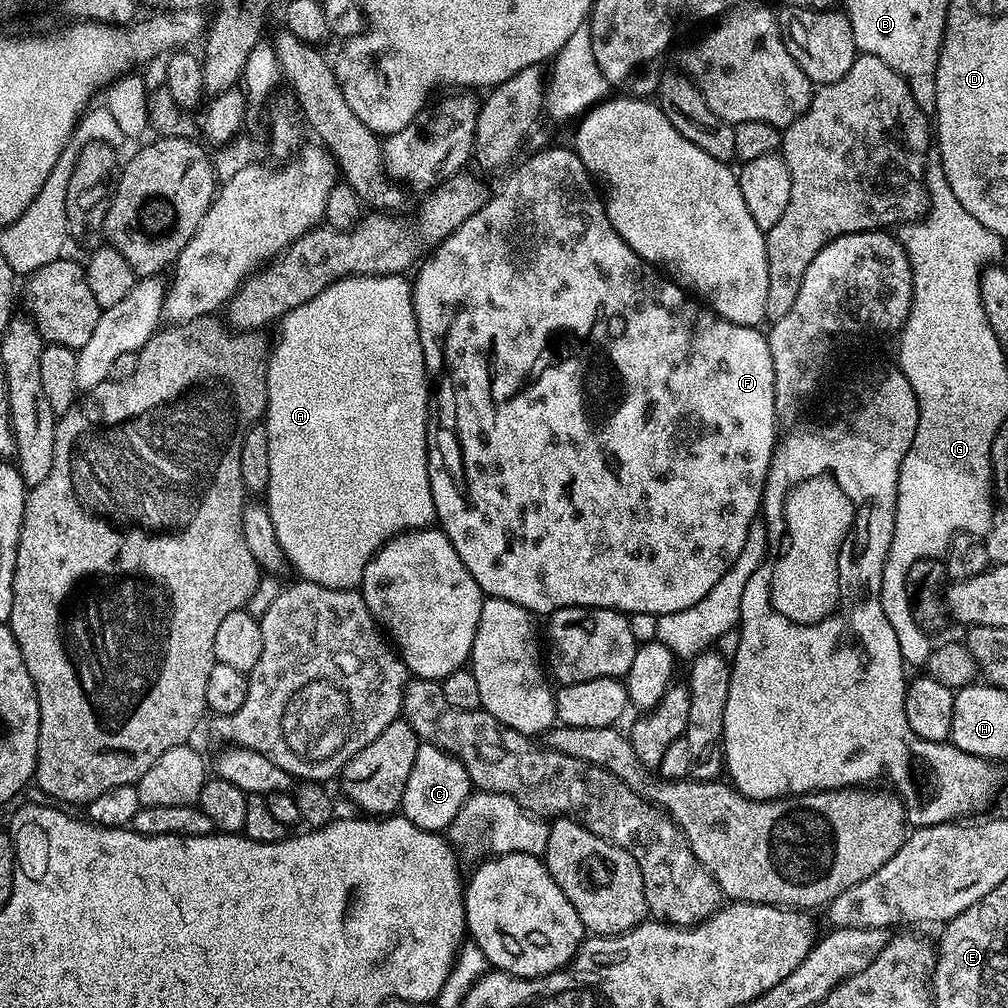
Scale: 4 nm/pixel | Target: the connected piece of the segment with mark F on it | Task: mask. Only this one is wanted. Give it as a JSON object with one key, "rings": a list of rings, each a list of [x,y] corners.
{"rings":[[[568,147],[568,148],[548,148],[548,149],[546,149],[546,150],[545,150],[545,152],[540,152],[540,153],[538,153],[538,154],[537,154],[537,156],[532,156],[532,157],[530,157],[530,158],[529,158],[529,160],[528,160],[528,161],[526,161],[526,162],[525,162],[525,164],[524,164],[524,165],[522,165],[522,166],[521,166],[521,168],[520,168],[520,169],[518,169],[518,170],[517,170],[517,172],[516,172],[516,173],[514,173],[514,174],[513,174],[513,176],[512,176],[512,177],[510,177],[510,178],[509,178],[509,180],[508,180],[508,185],[506,185],[506,186],[505,186],[505,188],[504,188],[504,189],[502,189],[502,190],[501,190],[501,192],[500,192],[500,193],[498,193],[498,194],[497,194],[497,196],[496,196],[496,197],[494,197],[494,198],[493,198],[493,200],[492,200],[492,197],[491,197],[491,199],[489,199],[489,200],[488,200],[488,201],[487,201],[487,202],[485,202],[485,203],[483,203],[483,204],[482,204],[482,205],[481,205],[481,207],[480,207],[480,209],[479,209],[479,210],[478,210],[478,211],[477,211],[477,212],[475,212],[475,213],[474,213],[474,214],[473,214],[473,216],[471,216],[471,217],[470,217],[470,218],[466,218],[466,222],[462,222],[462,226],[458,226],[458,230],[454,230],[454,231],[453,231],[453,232],[452,232],[452,233],[451,233],[451,234],[449,234],[449,236],[447,236],[447,238],[446,238],[446,239],[444,239],[444,240],[442,240],[442,241],[440,241],[440,243],[439,243],[439,244],[437,244],[437,245],[436,245],[436,246],[435,246],[435,248],[434,248],[434,251],[433,251],[433,252],[432,252],[432,253],[434,253],[434,254],[433,254],[433,256],[432,256],[432,257],[430,257],[430,258],[429,258],[429,260],[428,260],[428,261],[426,261],[426,262],[425,262],[425,264],[424,264],[424,265],[422,265],[422,264],[423,264],[423,263],[421,263],[421,264],[420,264],[420,265],[419,265],[419,268],[420,268],[420,267],[421,267],[421,268],[420,268],[420,273],[418,273],[418,274],[417,274],[417,276],[416,276],[416,280],[415,280],[415,279],[413,279],[413,280],[412,280],[412,281],[411,281],[411,285],[412,285],[412,305],[413,305],[413,306],[414,306],[414,314],[415,314],[415,315],[416,315],[416,321],[417,321],[417,322],[418,322],[418,328],[419,328],[419,334],[420,334],[420,341],[421,341],[421,342],[422,342],[422,350],[423,350],[423,351],[424,351],[424,365],[425,365],[425,366],[426,366],[426,367],[427,367],[427,368],[428,368],[428,375],[429,375],[429,377],[431,377],[431,379],[432,379],[432,380],[433,380],[433,381],[434,381],[434,391],[433,391],[433,392],[432,392],[432,393],[431,393],[431,396],[430,396],[430,427],[429,427],[429,430],[428,430],[428,473],[429,473],[429,474],[430,474],[430,490],[431,490],[431,491],[432,491],[432,493],[433,493],[433,494],[434,494],[434,510],[435,510],[435,511],[436,511],[436,520],[437,520],[437,521],[438,521],[438,524],[439,524],[439,527],[440,527],[440,528],[441,528],[441,529],[442,529],[442,530],[443,530],[443,531],[444,531],[444,533],[446,533],[446,534],[447,534],[447,536],[448,536],[448,537],[449,537],[449,538],[450,538],[450,542],[451,542],[451,543],[452,543],[452,545],[453,545],[453,546],[454,546],[454,550],[458,550],[458,558],[462,558],[462,562],[463,562],[463,563],[464,563],[464,565],[465,565],[465,566],[466,566],[466,570],[470,570],[470,574],[471,574],[471,575],[472,575],[472,577],[473,577],[473,578],[474,578],[474,582],[478,582],[478,586],[479,586],[479,587],[480,587],[480,589],[481,589],[481,590],[483,590],[483,591],[484,591],[484,595],[485,595],[485,597],[488,597],[488,598],[502,598],[502,599],[503,599],[503,600],[505,600],[505,601],[506,601],[506,602],[514,602],[514,603],[515,603],[515,604],[517,604],[517,605],[518,605],[518,606],[522,606],[522,607],[523,607],[523,608],[524,608],[524,609],[525,609],[525,610],[526,610],[526,611],[527,611],[527,612],[530,612],[530,613],[533,613],[533,614],[539,614],[539,612],[544,612],[544,613],[543,613],[543,614],[551,614],[551,613],[553,613],[553,612],[556,612],[556,611],[557,611],[557,610],[559,610],[559,608],[614,608],[614,609],[616,609],[616,611],[617,611],[617,612],[622,612],[622,613],[625,613],[625,614],[631,614],[631,613],[634,613],[634,612],[645,612],[645,613],[646,613],[646,614],[654,614],[654,615],[655,615],[655,616],[657,616],[657,617],[658,617],[658,618],[659,618],[659,617],[661,617],[661,616],[668,616],[668,615],[670,615],[670,614],[671,614],[671,612],[681,612],[681,611],[682,611],[682,610],[686,610],[686,609],[687,609],[687,608],[692,608],[692,607],[693,607],[693,606],[695,606],[695,605],[696,605],[696,604],[697,604],[697,603],[698,603],[698,602],[702,602],[702,598],[706,598],[706,594],[710,594],[710,590],[714,590],[714,586],[715,586],[715,585],[716,585],[716,584],[717,584],[717,583],[718,583],[718,581],[720,581],[720,579],[722,579],[722,578],[723,578],[723,577],[724,577],[724,575],[725,575],[725,574],[726,574],[726,570],[730,570],[730,566],[731,566],[731,565],[732,565],[732,563],[734,563],[734,561],[736,561],[736,559],[737,559],[737,558],[738,558],[738,554],[742,554],[742,546],[746,546],[746,534],[747,534],[747,533],[748,533],[748,531],[749,531],[749,530],[750,530],[750,526],[751,526],[751,525],[752,525],[752,524],[753,524],[753,522],[755,522],[755,521],[756,521],[756,520],[757,520],[757,519],[758,519],[758,517],[759,517],[759,516],[760,516],[760,515],[761,515],[761,512],[762,512],[762,505],[763,505],[763,502],[764,502],[764,483],[765,483],[765,482],[766,482],[766,478],[767,478],[767,477],[768,477],[768,471],[770,471],[770,469],[771,469],[771,468],[772,468],[772,457],[773,457],[773,456],[775,456],[775,454],[776,454],[776,449],[777,449],[777,447],[778,447],[778,435],[777,435],[777,436],[776,436],[776,416],[777,416],[777,417],[778,417],[778,409],[777,409],[777,406],[776,406],[776,382],[775,382],[775,380],[774,380],[774,358],[773,358],[773,357],[772,357],[772,355],[771,355],[771,354],[770,354],[770,346],[769,346],[769,345],[768,345],[768,338],[767,338],[767,335],[765,335],[765,333],[764,333],[764,332],[763,332],[763,331],[761,331],[761,332],[759,332],[759,331],[760,331],[760,330],[761,330],[761,329],[760,329],[760,328],[759,328],[759,327],[756,327],[756,326],[753,326],[753,325],[751,325],[751,324],[732,324],[732,323],[731,323],[731,322],[729,322],[729,321],[728,321],[728,320],[727,320],[727,319],[726,319],[726,318],[722,318],[722,317],[721,317],[721,316],[720,316],[720,315],[718,315],[718,314],[717,314],[717,312],[713,312],[713,311],[712,311],[712,309],[711,309],[711,308],[709,308],[709,307],[707,307],[707,306],[705,306],[705,305],[704,305],[704,304],[703,304],[703,303],[701,303],[701,301],[700,301],[700,300],[699,300],[699,299],[696,299],[696,298],[693,298],[693,297],[692,297],[692,296],[691,296],[691,295],[689,295],[689,293],[688,293],[688,292],[687,292],[687,291],[685,291],[685,289],[683,289],[683,288],[681,288],[681,287],[680,287],[680,285],[679,285],[679,284],[677,284],[677,283],[676,283],[676,281],[675,281],[675,280],[673,280],[673,279],[671,279],[671,278],[669,278],[669,277],[668,277],[668,276],[667,276],[667,275],[664,275],[664,276],[665,276],[665,277],[664,277],[664,276],[659,276],[659,274],[658,274],[658,273],[656,273],[656,272],[659,272],[659,271],[657,271],[657,269],[656,269],[656,268],[655,268],[655,267],[653,267],[653,265],[650,265],[650,264],[647,264],[647,262],[646,262],[646,261],[645,261],[645,260],[643,260],[643,259],[642,259],[642,257],[641,257],[641,256],[640,256],[640,255],[639,255],[639,254],[637,254],[637,253],[636,253],[636,252],[635,252],[635,251],[634,251],[634,250],[630,250],[630,246],[629,246],[629,245],[628,245],[628,243],[627,243],[627,242],[625,242],[625,240],[623,240],[623,238],[622,238],[622,237],[620,237],[620,235],[619,235],[619,234],[618,234],[618,230],[614,230],[614,226],[613,226],[613,225],[612,225],[612,223],[611,223],[611,222],[610,222],[610,218],[609,218],[609,217],[608,217],[608,210],[607,210],[607,207],[606,207],[606,204],[605,204],[605,201],[604,201],[604,200],[603,200],[603,199],[602,199],[602,196],[601,196],[601,193],[600,193],[600,196],[599,196],[599,194],[598,194],[598,193],[596,193],[596,188],[595,188],[595,186],[596,186],[596,187],[597,187],[597,185],[596,185],[596,184],[595,184],[595,183],[594,183],[594,180],[593,180],[593,177],[592,177],[592,176],[591,176],[591,175],[590,175],[590,173],[589,173],[589,170],[588,170],[588,167],[587,167],[587,166],[586,166],[586,165],[584,165],[584,164],[583,164],[583,163],[582,163],[582,162],[581,162],[581,161],[580,161],[580,157],[579,157],[579,156],[577,156],[577,155],[576,155],[576,153],[575,153],[575,151],[573,151],[573,149],[572,149],[572,148],[571,148],[571,147]]]}

